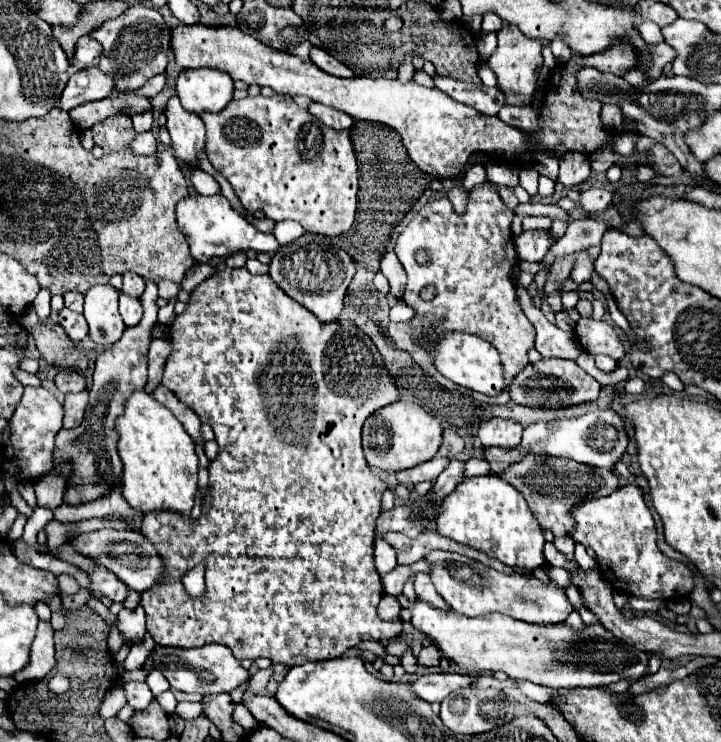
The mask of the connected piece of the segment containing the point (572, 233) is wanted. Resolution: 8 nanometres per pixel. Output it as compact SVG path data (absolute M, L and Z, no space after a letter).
M583 219L583 221L573 221L569 223L563 239L559 239L549 251L547 255L543 257L541 265L545 267L541 273L535 275L535 285L537 289L541 291L547 277L549 277L549 269L553 265L553 261L561 255L571 255L571 253L577 253L581 249L589 249L593 245L599 245L601 243L601 237L603 233L609 229L607 223L603 221L595 221L595 219Z

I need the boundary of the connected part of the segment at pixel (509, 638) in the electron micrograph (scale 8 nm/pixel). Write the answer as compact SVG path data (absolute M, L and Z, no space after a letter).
M403 594L397 598L402 608L413 611L413 627L425 633L463 671L505 671L511 679L527 679L559 691L571 687L603 687L619 679L641 679L647 669L649 655L621 643L603 625L583 625L583 629L573 629L567 623L533 625L501 613L465 617L453 609L435 609L425 601L411 603Z

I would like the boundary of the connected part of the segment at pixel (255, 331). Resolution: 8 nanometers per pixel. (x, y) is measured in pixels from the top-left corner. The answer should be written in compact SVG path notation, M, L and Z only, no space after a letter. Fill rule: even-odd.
M245 267L215 273L205 279L189 297L187 309L167 325L165 333L169 333L169 341L173 345L171 355L167 357L163 371L163 385L173 391L183 403L187 403L203 423L209 423L215 433L215 441L219 443L217 457L209 463L209 485L205 493L205 501L201 507L201 515L197 519L177 515L177 511L151 511L143 515L141 535L153 543L161 561L165 565L163 579L151 587L151 591L141 593L141 607L147 613L147 631L155 639L157 645L167 647L203 647L209 643L221 643L231 649L235 659L259 659L267 657L273 663L283 665L303 665L307 661L321 661L341 657L347 649L355 647L359 641L389 641L401 635L401 619L383 621L377 615L377 603L383 597L381 577L373 563L373 541L375 541L375 521L381 513L381 493L387 489L385 481L381 481L365 463L361 449L361 427L365 419L377 411L399 399L399 391L395 383L389 379L387 369L373 341L355 327L353 321L341 319L323 323L303 305L287 297L269 275L251 275ZM203 563L205 565L205 585L207 591L201 599L187 597L181 577L187 569Z

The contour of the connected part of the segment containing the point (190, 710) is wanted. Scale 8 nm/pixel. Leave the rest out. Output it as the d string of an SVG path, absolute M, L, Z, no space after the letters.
M179 702L175 713L181 715L183 719L195 719L203 713L203 705L201 702Z

